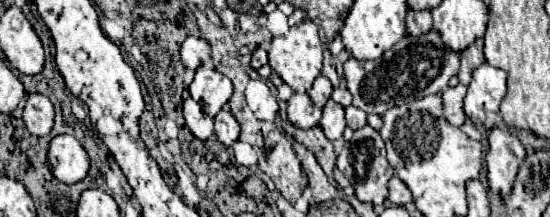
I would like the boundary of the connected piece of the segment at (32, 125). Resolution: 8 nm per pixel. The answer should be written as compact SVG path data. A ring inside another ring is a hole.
M31 94L23 108L23 122L33 136L47 136L53 128L53 104L43 94Z

